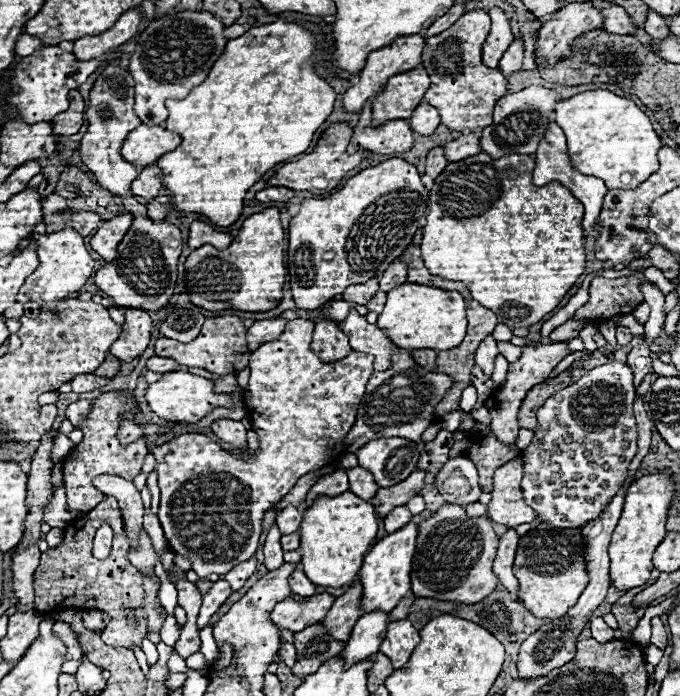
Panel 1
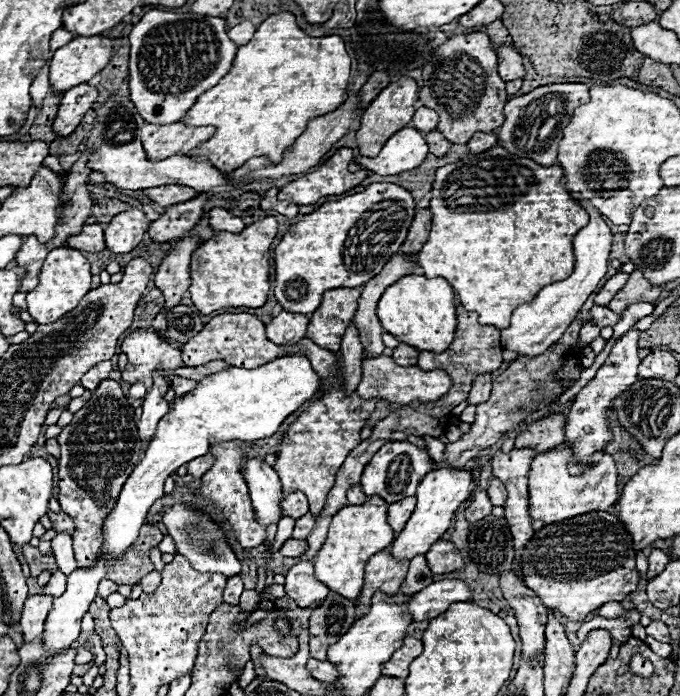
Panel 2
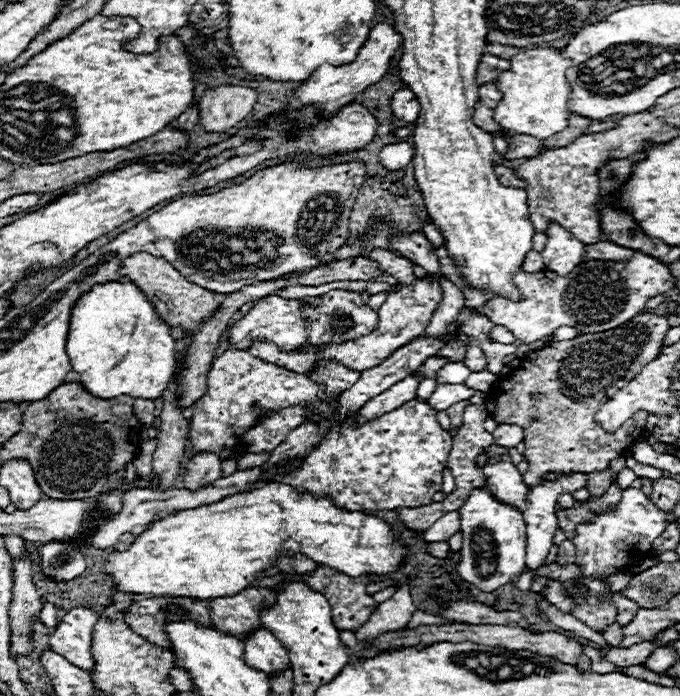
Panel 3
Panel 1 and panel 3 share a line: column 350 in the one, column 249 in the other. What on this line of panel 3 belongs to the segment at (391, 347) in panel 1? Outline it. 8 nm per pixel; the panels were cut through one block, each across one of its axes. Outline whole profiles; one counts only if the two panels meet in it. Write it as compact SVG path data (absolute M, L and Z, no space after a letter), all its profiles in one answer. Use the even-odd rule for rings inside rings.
M266 296L266 298L258 300L254 304L254 308L228 330L228 344L234 350L246 350L256 338L274 342L280 350L294 350L300 344L304 344L308 340L308 334L306 334L306 324L300 318L300 300Z

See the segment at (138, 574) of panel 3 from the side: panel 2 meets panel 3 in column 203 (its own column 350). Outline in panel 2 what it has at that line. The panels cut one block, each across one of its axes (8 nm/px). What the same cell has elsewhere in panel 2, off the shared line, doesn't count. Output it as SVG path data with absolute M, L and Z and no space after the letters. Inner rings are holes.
M370 496L362 506L346 506L338 514L334 514L332 524L328 528L326 542L318 550L314 558L316 578L324 582L332 592L338 592L350 600L360 596L364 586L364 566L366 562L382 548L388 548L394 542L394 532L402 532L412 512L416 510L416 498L404 498L402 502L386 504L380 496ZM388 514L388 520L386 520ZM390 522L390 524L388 524ZM392 526L392 528L390 528Z

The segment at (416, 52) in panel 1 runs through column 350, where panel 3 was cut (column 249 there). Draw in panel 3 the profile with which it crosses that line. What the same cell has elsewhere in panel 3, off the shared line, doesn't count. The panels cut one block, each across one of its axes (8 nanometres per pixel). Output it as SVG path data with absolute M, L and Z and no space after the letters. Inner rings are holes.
M246 86L208 88L200 98L200 124L206 132L226 132L252 112L256 98L258 92Z

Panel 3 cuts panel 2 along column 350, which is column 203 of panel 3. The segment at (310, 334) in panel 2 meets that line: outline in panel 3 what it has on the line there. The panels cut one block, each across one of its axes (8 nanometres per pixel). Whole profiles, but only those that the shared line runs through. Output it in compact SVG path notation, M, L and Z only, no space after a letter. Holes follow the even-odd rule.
M136 252L130 258L126 258L120 266L120 274L126 276L128 280L136 282L136 286L154 304L154 308L162 320L166 320L170 326L178 326L180 330L184 330L188 334L194 334L196 328L204 322L204 318L210 318L216 312L216 308L220 306L214 300L212 292L184 280L164 258L156 258L148 252Z

